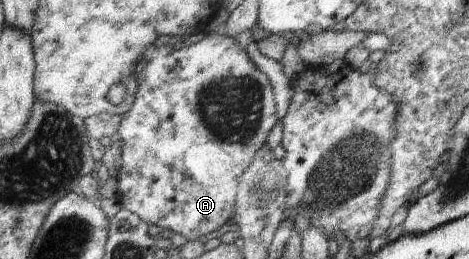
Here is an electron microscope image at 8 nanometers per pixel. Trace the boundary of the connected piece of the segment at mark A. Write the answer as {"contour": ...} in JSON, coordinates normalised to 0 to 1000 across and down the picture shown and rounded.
{"contour":[[[443,124],[429,158],[384,189],[371,185],[369,174],[316,178],[305,208],[303,247],[290,301],[296,305],[299,332],[288,371],[288,405],[281,409],[277,432],[262,440],[264,463],[249,502],[260,548],[262,618],[258,653],[247,680],[252,772],[260,803],[286,819],[316,865],[330,865],[341,880],[358,880],[371,900],[384,900],[401,931],[422,931],[431,911],[443,911],[448,896],[461,896],[478,865],[490,861],[503,826],[503,768],[520,668],[546,618],[554,579],[567,564],[567,541],[595,459],[588,436],[580,324],[576,324],[571,293],[550,270],[525,189],[512,178],[505,151],[456,124]]]}

